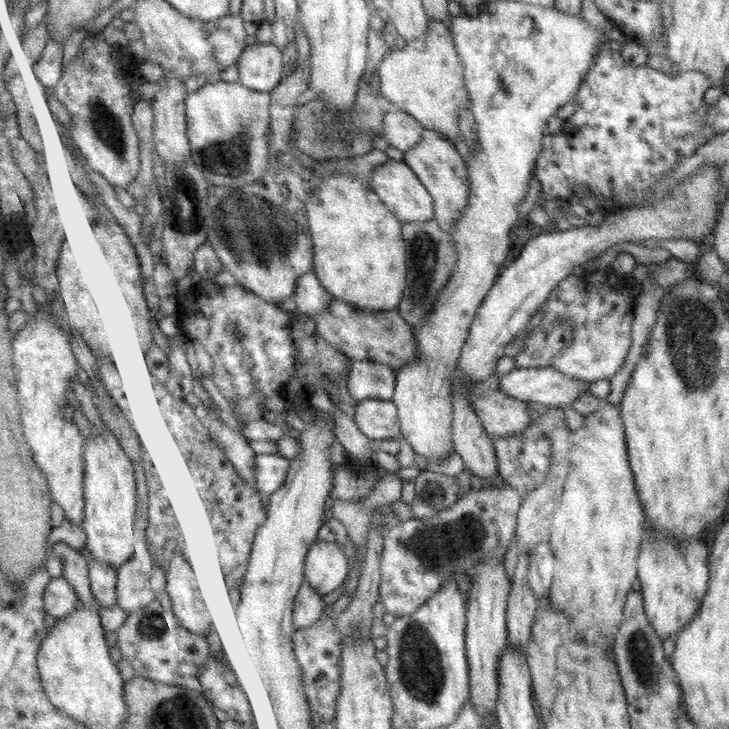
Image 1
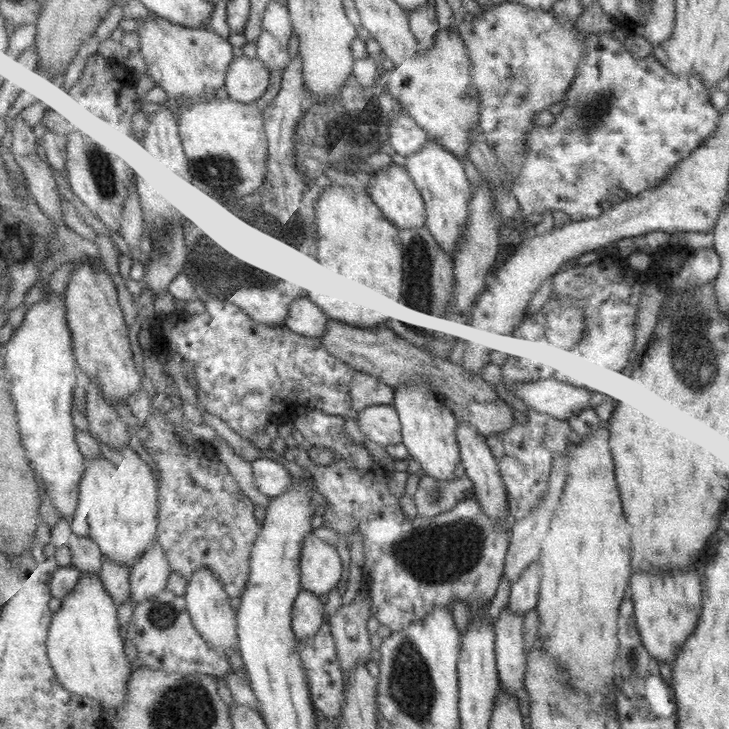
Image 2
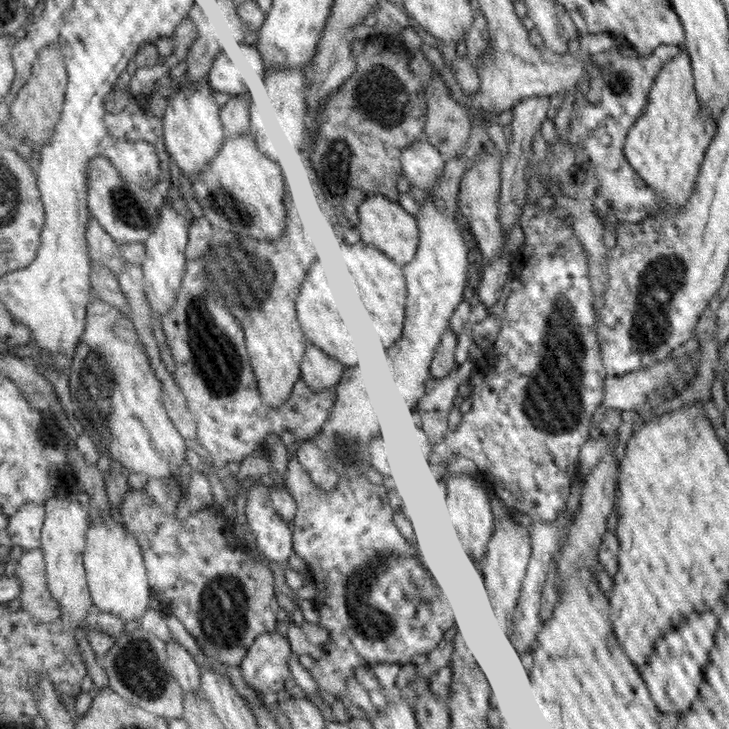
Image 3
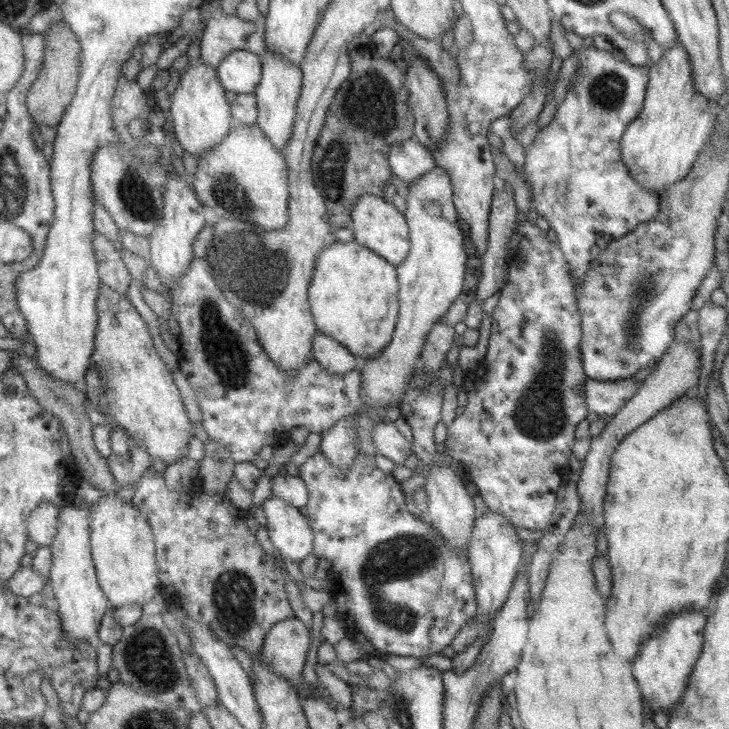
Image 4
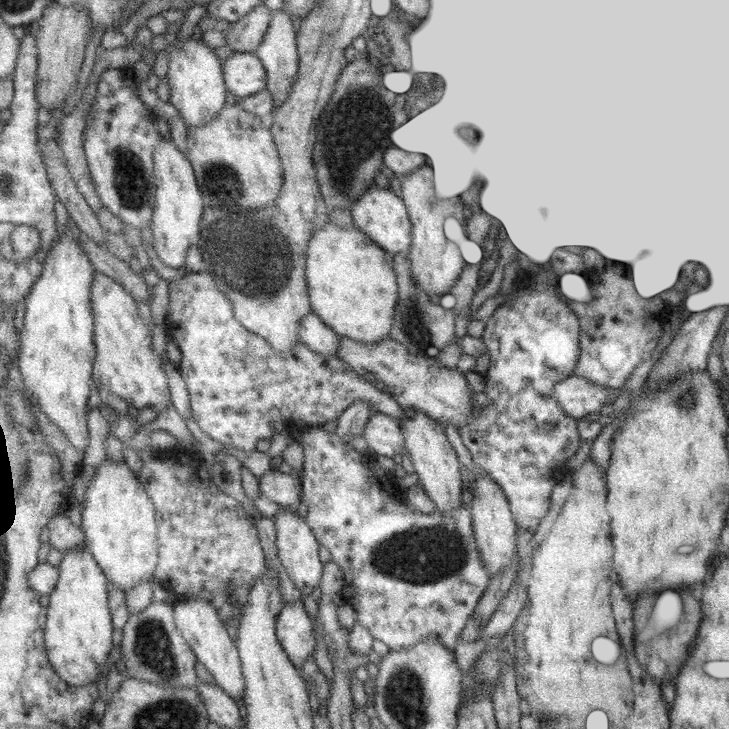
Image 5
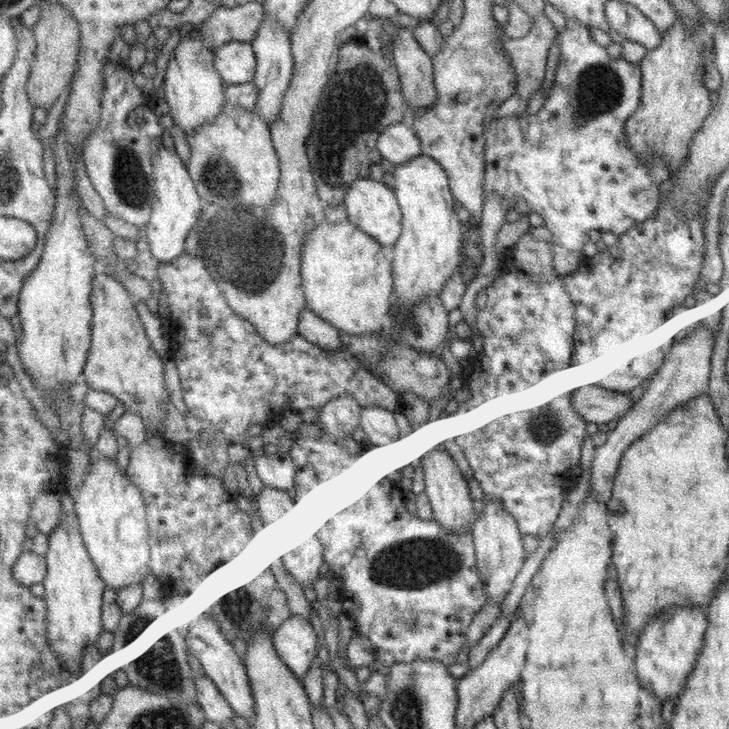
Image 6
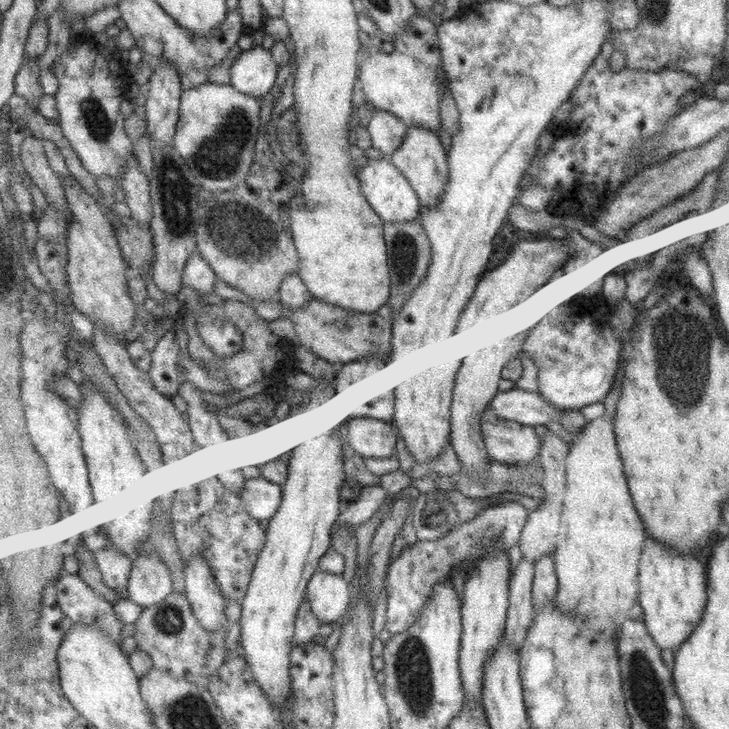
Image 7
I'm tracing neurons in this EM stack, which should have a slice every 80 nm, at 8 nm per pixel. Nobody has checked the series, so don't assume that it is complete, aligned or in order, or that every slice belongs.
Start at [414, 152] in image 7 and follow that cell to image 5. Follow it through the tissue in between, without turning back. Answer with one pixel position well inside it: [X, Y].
[438, 251]

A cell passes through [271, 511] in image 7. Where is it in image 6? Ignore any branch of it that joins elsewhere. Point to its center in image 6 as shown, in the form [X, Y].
[276, 470]

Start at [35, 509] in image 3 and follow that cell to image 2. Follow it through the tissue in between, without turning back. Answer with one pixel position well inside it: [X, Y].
[88, 557]

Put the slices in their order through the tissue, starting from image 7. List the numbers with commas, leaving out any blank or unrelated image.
7, 1, 2, 5, 6, 4, 3

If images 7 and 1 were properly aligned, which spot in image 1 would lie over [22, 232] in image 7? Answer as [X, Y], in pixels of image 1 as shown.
[18, 254]

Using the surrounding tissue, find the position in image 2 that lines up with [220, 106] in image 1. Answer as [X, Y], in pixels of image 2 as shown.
[211, 118]

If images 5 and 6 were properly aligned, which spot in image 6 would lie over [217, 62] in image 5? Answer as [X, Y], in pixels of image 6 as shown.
[211, 51]

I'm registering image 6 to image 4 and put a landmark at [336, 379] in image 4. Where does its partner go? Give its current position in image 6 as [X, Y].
[327, 364]

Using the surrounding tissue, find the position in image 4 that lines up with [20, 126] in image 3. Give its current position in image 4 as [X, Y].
[30, 121]

